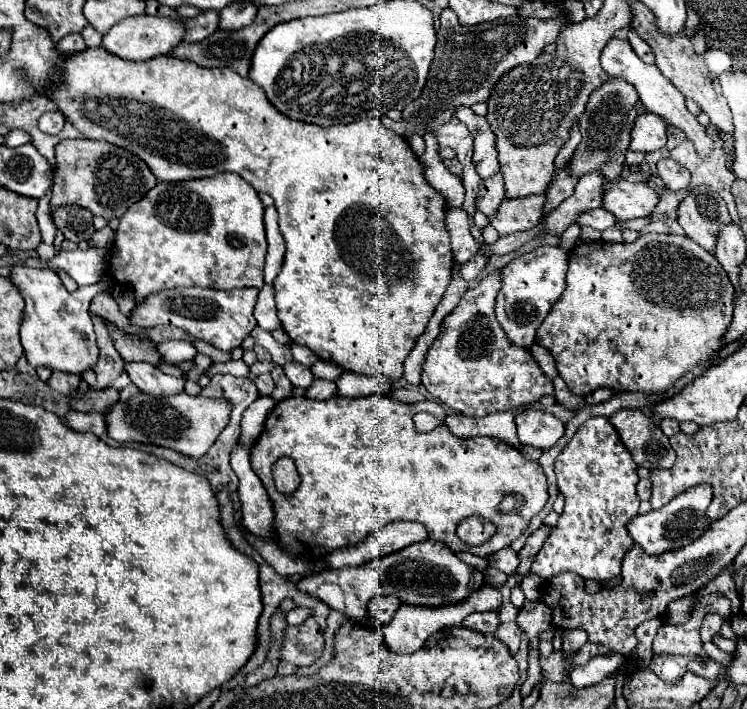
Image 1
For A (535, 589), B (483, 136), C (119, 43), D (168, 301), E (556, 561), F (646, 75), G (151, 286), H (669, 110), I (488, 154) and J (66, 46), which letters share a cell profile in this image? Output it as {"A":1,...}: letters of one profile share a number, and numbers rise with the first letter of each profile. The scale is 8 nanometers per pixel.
{"A":1,"B":2,"C":3,"D":4,"E":5,"F":6,"G":7,"H":6,"I":2,"J":8}

